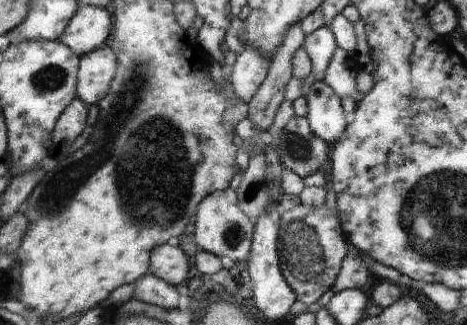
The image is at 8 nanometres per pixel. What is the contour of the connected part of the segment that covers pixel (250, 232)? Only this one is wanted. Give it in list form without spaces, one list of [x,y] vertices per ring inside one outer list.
[[[237,191],[213,192],[200,203],[194,231],[199,250],[215,254],[217,257],[225,255],[225,257],[229,257],[233,261],[243,261],[248,259],[248,255],[251,253],[254,231],[255,222],[241,211]]]

